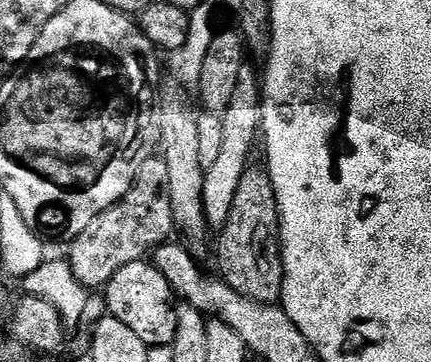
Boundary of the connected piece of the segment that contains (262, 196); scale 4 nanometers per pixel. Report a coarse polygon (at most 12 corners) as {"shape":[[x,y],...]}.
{"shape":[[249,166],[214,240],[215,271],[254,302],[284,295],[280,211]]}

